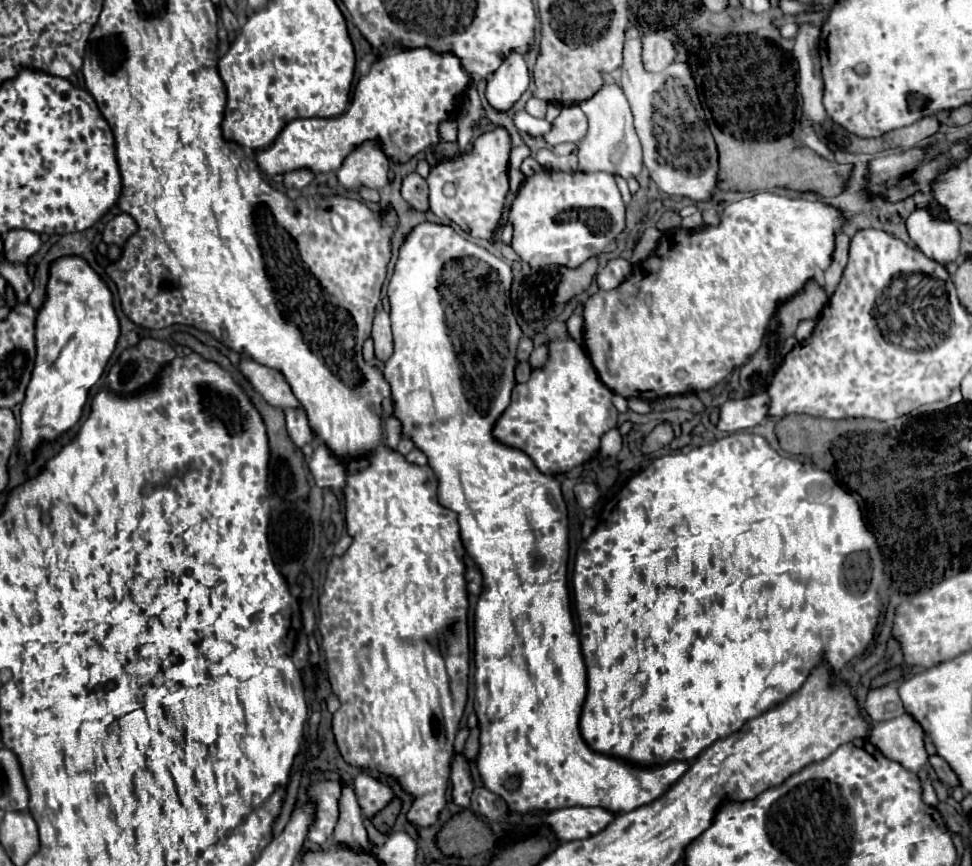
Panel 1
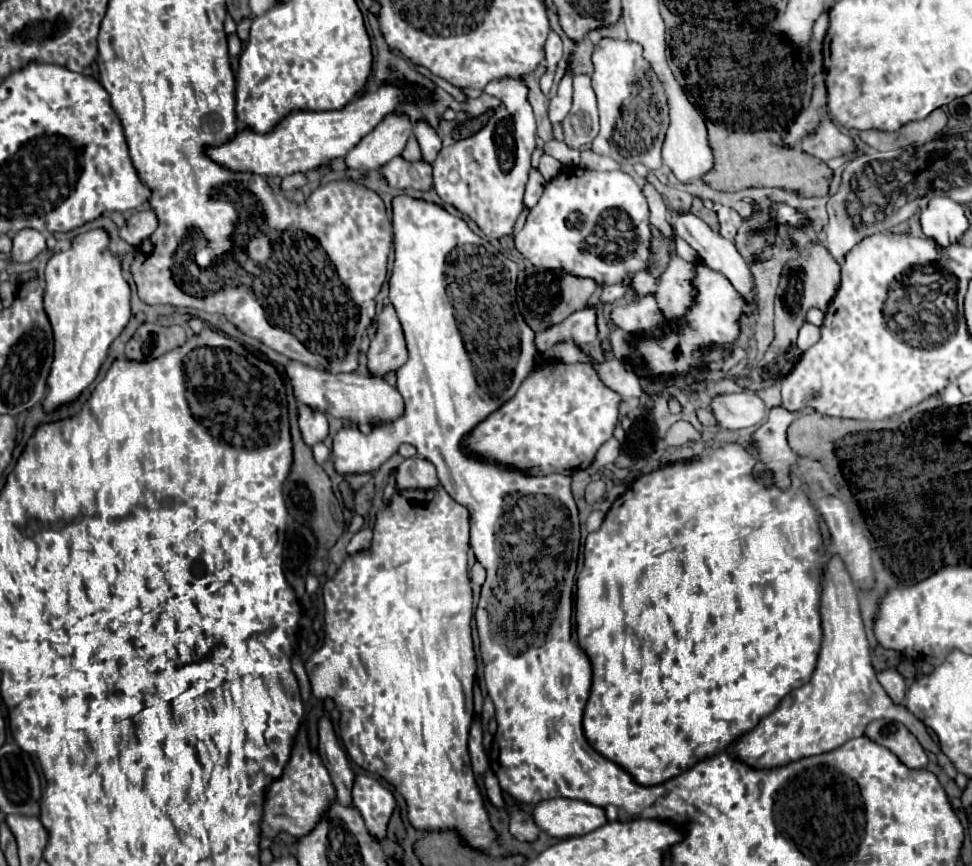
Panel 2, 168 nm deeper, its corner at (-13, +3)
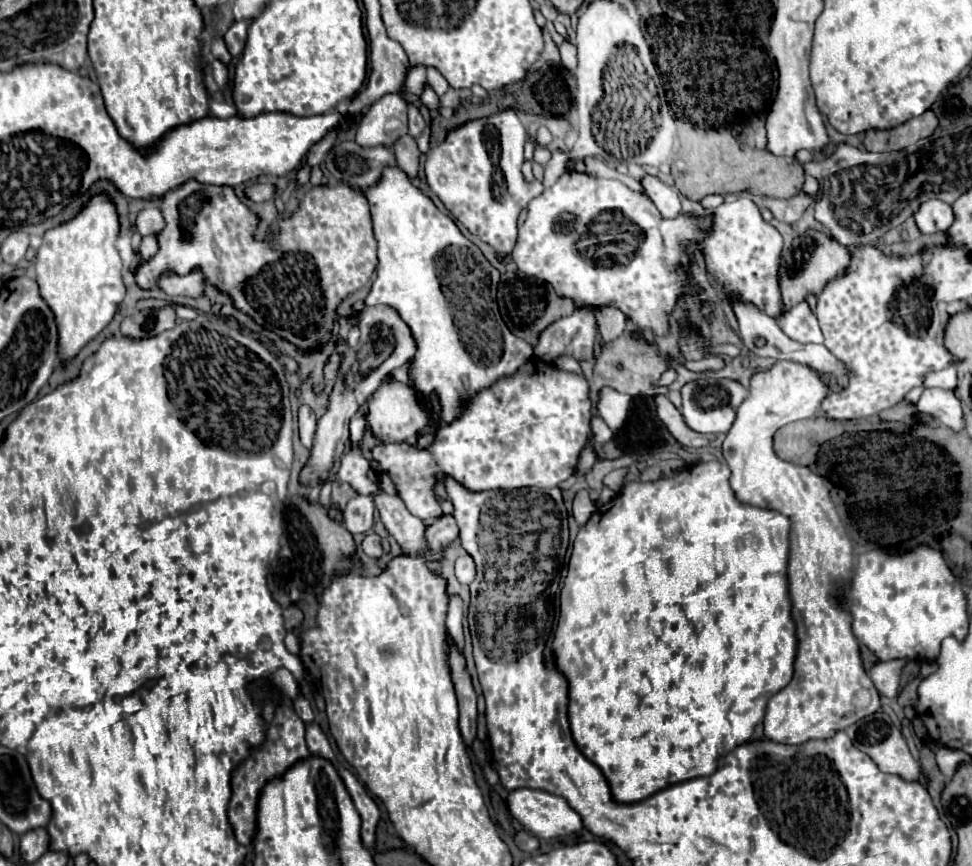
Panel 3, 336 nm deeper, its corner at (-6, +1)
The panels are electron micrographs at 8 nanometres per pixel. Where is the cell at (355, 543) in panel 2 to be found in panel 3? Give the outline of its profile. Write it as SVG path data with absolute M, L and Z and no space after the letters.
M377 533L365 535L365 539L363 539L363 543L361 543L361 549L363 549L363 553L367 553L367 555L373 557L373 559L381 557L381 553L383 553L383 549L381 549L381 537L379 537Z

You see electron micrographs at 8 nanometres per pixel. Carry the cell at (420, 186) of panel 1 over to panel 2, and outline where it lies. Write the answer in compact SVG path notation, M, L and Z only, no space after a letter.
M402 155L388 161L384 167L380 167L380 173L384 175L386 183L394 189L418 189L426 191L432 187L432 165L424 161L406 161Z

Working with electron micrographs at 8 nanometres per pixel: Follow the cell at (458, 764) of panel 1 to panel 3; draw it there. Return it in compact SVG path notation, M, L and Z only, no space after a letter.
M449 639L449 645L451 645L449 667L453 673L453 683L455 683L457 701L459 701L459 731L461 731L465 745L471 747L471 743L477 737L477 695L473 691L471 677L467 673L463 655L459 655L459 651L453 647L451 639Z

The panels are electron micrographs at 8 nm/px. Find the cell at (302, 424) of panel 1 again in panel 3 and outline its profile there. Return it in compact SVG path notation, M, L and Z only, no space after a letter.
M301 405L299 407L299 435L301 435L301 443L307 449L311 449L311 445L313 445L315 429L317 429L317 417L315 417L313 409L307 405Z

